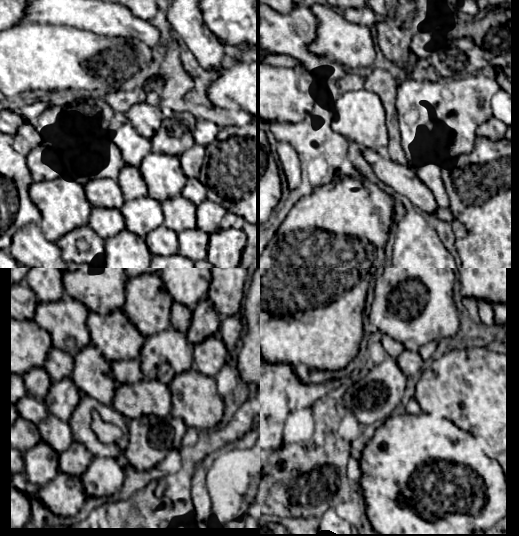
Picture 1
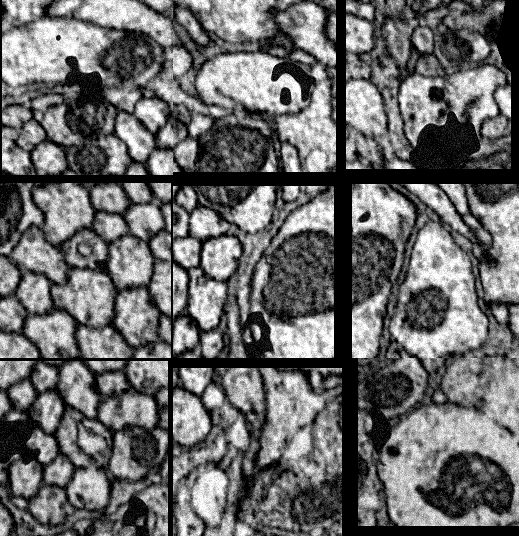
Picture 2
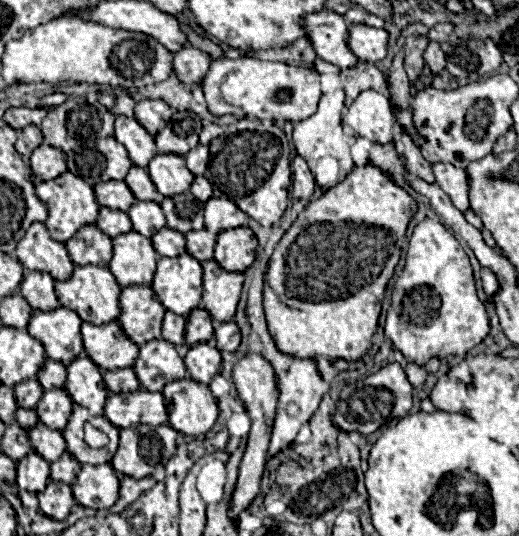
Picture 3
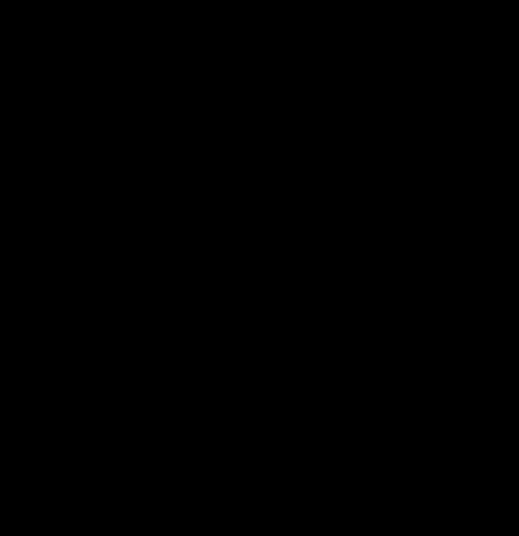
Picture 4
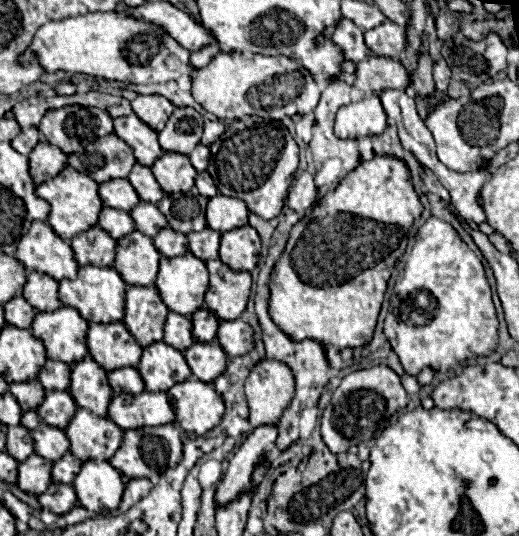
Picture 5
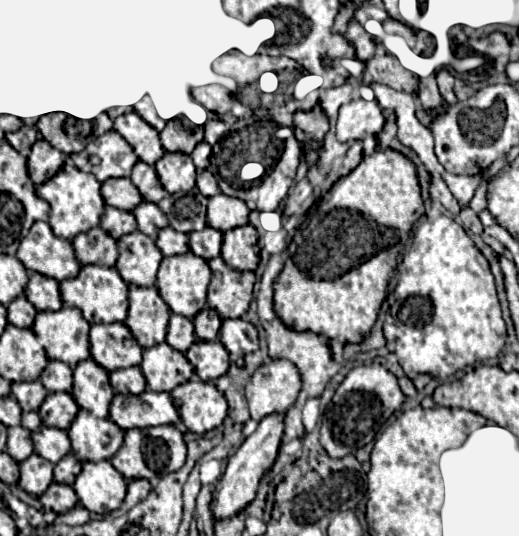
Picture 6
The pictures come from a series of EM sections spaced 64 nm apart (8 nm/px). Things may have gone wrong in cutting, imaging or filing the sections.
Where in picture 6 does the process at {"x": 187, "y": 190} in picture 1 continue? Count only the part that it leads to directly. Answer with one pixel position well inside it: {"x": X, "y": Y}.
{"x": 207, "y": 184}

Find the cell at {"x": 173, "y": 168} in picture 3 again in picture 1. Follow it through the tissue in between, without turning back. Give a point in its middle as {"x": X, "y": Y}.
{"x": 165, "y": 178}

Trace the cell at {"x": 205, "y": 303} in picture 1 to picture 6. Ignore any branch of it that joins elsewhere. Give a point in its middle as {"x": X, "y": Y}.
{"x": 207, "y": 324}

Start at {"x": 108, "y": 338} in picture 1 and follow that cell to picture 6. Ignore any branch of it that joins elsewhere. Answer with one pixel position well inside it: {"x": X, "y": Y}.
{"x": 113, "y": 346}

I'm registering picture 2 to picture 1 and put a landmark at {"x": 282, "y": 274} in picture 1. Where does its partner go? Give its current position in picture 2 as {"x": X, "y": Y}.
{"x": 283, "y": 284}

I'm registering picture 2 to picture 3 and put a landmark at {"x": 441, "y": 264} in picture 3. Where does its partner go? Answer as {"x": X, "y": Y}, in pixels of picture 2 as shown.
{"x": 447, "y": 269}

